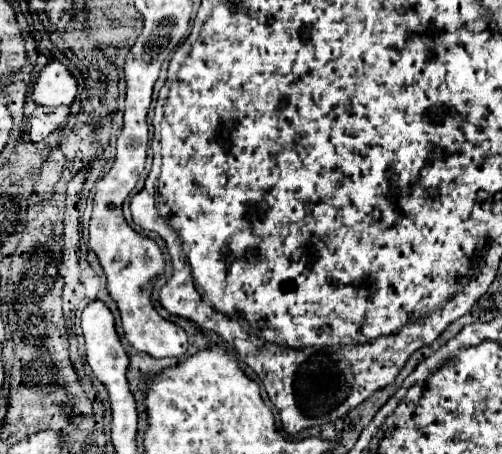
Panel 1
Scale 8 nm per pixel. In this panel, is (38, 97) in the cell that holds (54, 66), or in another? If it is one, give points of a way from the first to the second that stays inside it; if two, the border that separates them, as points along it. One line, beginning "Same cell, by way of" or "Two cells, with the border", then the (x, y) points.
Same cell, by way of (43, 82)

